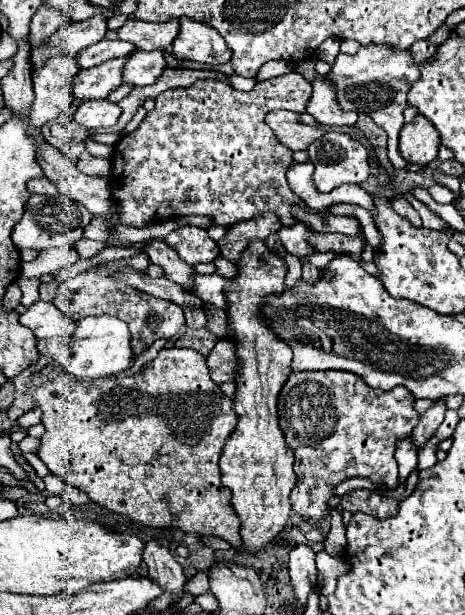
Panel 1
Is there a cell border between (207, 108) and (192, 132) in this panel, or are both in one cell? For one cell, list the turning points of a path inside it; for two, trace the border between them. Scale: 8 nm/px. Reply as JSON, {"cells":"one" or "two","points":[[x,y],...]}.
{"cells":"one","points":[[201,123]]}

